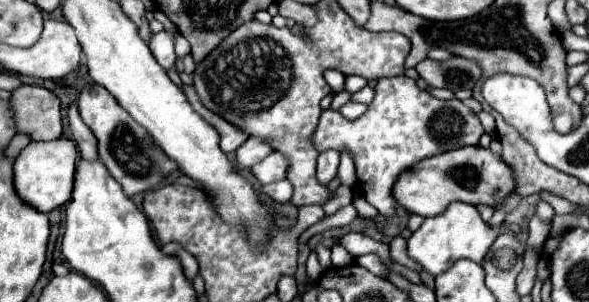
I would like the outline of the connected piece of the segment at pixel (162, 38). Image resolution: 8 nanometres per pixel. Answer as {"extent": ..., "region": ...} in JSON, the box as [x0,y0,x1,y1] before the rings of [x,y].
{"extent":[149,31,177,69],"region":[[[173,31],[155,33],[155,35],[151,37],[149,47],[151,47],[151,53],[155,55],[155,59],[157,59],[157,63],[159,63],[161,67],[165,67],[165,69],[171,69],[171,67],[173,67],[173,63],[175,63],[175,59],[177,59],[175,49],[173,49],[173,47],[175,47],[175,33],[173,33]]]}

